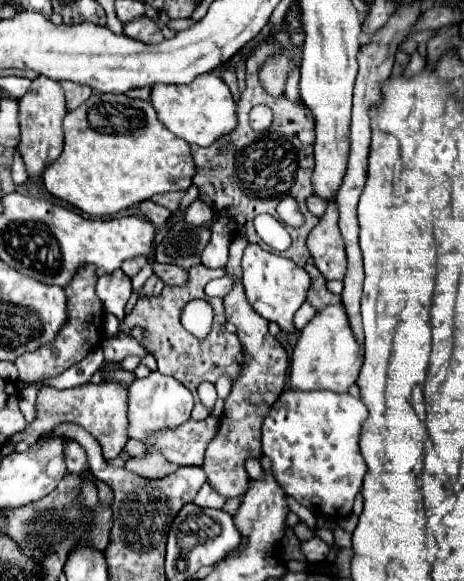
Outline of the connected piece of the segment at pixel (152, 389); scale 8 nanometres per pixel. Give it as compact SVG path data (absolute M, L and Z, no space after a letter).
M158 370L146 378L138 378L128 388L128 420L130 420L128 438L142 442L148 432L154 432L166 426L176 428L190 418L192 406L194 406L192 392L188 392L188 388L184 388L184 384L180 384L176 378L164 376Z

